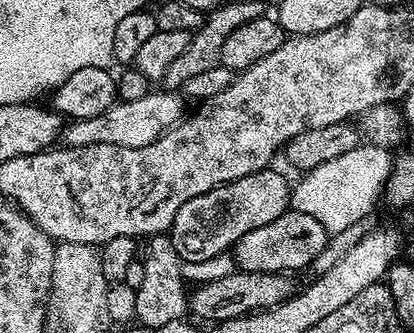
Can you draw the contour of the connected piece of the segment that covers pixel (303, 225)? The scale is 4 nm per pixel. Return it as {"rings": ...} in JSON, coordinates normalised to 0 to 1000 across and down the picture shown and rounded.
{"rings":[[[698,628],[681,652],[671,652],[671,664],[604,688],[604,700],[585,709],[565,745],[565,790],[582,814],[717,820],[732,802],[751,805],[758,772],[768,772],[768,760],[778,760],[792,733],[792,712],[792,694],[746,643]]]}

